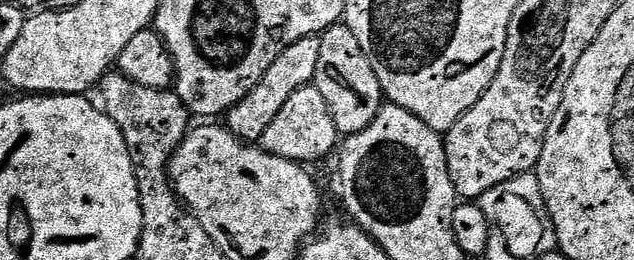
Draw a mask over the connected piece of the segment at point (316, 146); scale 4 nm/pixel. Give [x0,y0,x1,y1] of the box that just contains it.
[258,84,338,164]

